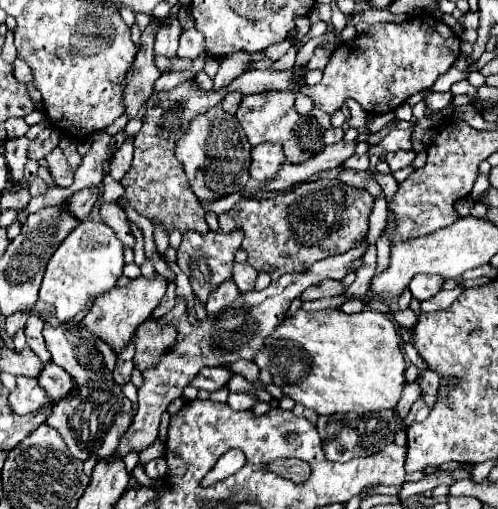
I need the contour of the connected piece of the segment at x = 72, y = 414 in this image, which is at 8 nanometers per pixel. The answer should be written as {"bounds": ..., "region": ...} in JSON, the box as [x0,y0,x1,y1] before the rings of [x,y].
{"bounds":[44,324,132,462],"region":[[[46,324],[44,340],[46,348],[52,354],[52,362],[64,368],[74,380],[74,390],[54,406],[46,424],[54,426],[58,434],[62,434],[68,450],[74,454],[74,458],[82,462],[86,462],[92,456],[104,458],[114,454],[132,418],[130,400],[124,396],[122,386],[114,382],[112,376],[116,354],[110,350],[110,346],[94,338],[94,334],[90,334],[88,330],[66,330],[64,324],[58,328]]]}

